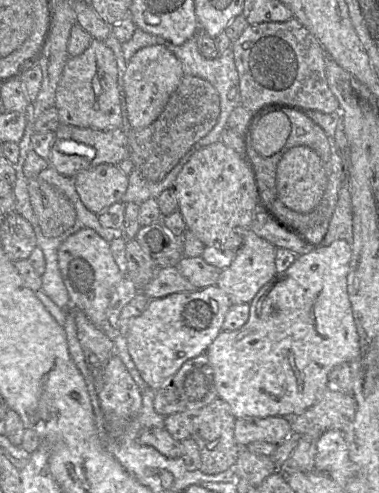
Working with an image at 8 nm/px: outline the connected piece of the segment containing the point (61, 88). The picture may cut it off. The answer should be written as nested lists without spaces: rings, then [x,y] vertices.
[[[92,38],[83,53],[68,57],[56,88],[54,106],[61,124],[95,129],[121,127],[122,94],[118,88],[117,63],[104,40]]]

